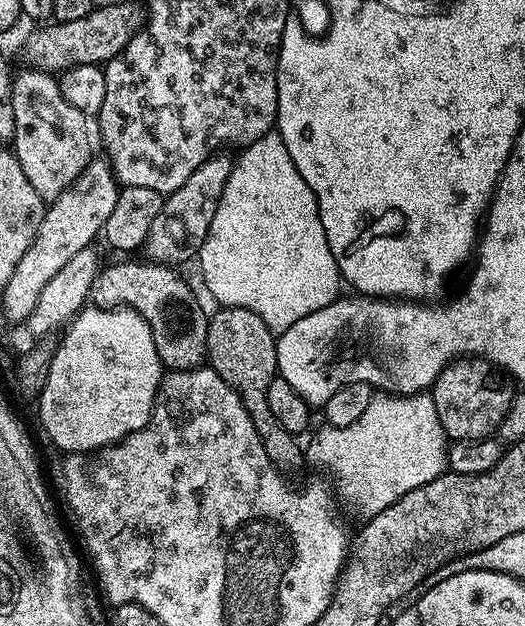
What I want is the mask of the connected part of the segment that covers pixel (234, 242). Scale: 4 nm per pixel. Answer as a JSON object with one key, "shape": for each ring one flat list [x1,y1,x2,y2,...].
{"shape":[[271,132,243,150,246,151,242,155,237,155,216,216,212,218,212,228,208,228,208,236,196,255,196,263,202,269,207,292,218,301,219,307,248,308,256,312,270,330,281,332,292,328,296,320,304,320,304,316,332,304,339,297,338,285,343,285,344,279,338,273,332,248,328,248,316,196,304,176,300,176,296,164,292,164,288,144,284,144,277,132]]}

